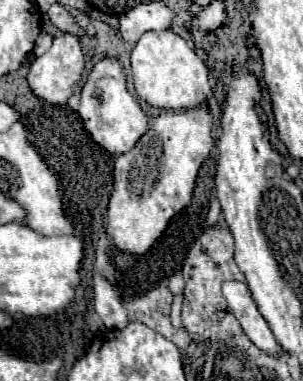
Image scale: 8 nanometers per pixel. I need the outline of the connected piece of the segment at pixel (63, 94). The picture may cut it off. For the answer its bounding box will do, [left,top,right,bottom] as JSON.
[27,34,85,104]

